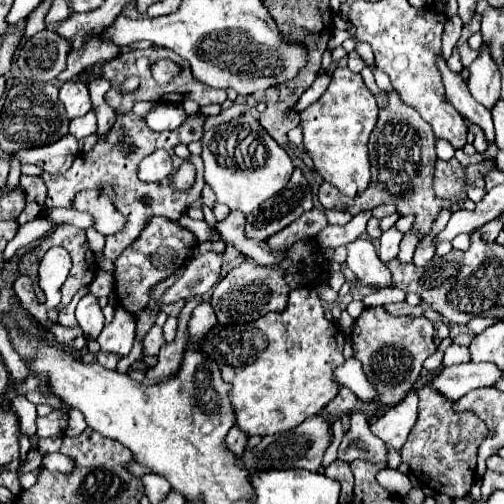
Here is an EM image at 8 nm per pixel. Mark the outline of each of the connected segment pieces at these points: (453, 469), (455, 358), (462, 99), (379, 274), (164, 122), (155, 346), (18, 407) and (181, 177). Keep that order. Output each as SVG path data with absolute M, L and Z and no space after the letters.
M431 380L417 390L419 394L419 418L401 450L401 460L409 464L411 474L423 484L433 488L439 494L451 498L463 498L469 494L469 488L475 480L475 462L477 448L487 438L485 422L469 412L455 412L455 402L445 398L441 392L429 386Z
M451 344L443 354L445 366L453 366L453 364L459 364L459 362L467 362L467 360L471 360L469 350L465 346L459 346L459 344Z
M439 54L437 56L437 68L443 76L443 84L445 84L445 90L447 90L447 98L449 102L461 112L461 116L473 120L475 124L479 124L483 130L485 130L485 136L489 142L495 142L495 130L493 130L493 120L491 120L491 112L489 108L485 108L483 104L479 104L469 88L467 88L467 82L463 80L461 72L453 72L447 64L445 64L445 58Z
M371 240L367 242L353 242L347 244L347 268L351 268L357 278L371 286L391 286L391 272L389 268L379 260L377 250Z
M167 102L167 104L161 104L157 110L153 110L145 122L149 128L153 130L175 130L179 128L183 122L187 120L187 114L183 110L183 106L179 102Z
M153 324L151 330L147 332L145 340L143 340L143 354L145 354L145 356L155 356L163 344L165 344L165 340L163 340L163 330L161 330L157 324Z
M17 396L17 398L11 400L11 406L15 408L15 412L21 420L21 432L27 434L27 436L35 434L35 418L37 418L35 404L29 402L25 396Z
M183 162L179 172L173 176L173 188L189 188L195 180L195 168L191 162Z

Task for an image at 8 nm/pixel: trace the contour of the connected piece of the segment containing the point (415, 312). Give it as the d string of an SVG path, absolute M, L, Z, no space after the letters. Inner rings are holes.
M399 302L399 304L387 304L385 306L387 312L395 314L395 316L421 316L423 314L423 306L409 306L407 302Z

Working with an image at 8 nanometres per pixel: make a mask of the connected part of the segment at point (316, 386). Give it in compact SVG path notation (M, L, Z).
M299 286L291 292L289 304L283 312L269 312L259 320L247 324L215 326L211 336L203 342L203 350L221 364L223 380L233 384L229 398L237 414L237 426L247 434L277 434L299 426L305 418L319 414L339 392L339 384L333 380L333 370L345 362L343 358L343 334L325 318L321 298L315 288Z

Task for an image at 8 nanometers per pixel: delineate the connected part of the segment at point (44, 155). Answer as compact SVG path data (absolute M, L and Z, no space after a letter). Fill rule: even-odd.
M67 134L61 140L57 140L55 144L49 144L49 146L43 146L43 148L29 148L29 150L17 152L15 156L19 158L21 164L35 164L43 172L63 174L73 164L77 152L79 150L77 150L75 136Z

